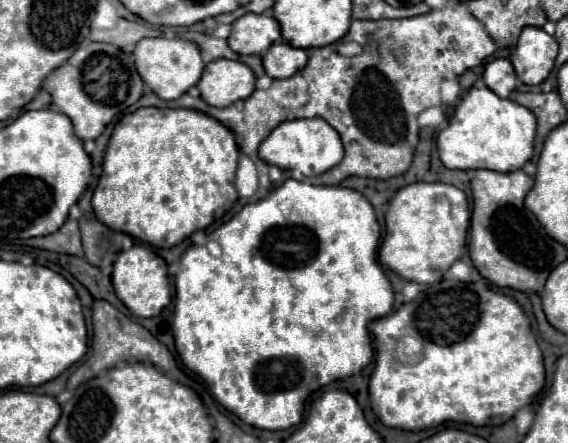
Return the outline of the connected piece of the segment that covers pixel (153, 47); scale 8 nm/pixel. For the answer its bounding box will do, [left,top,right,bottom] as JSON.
[134,37,204,101]

